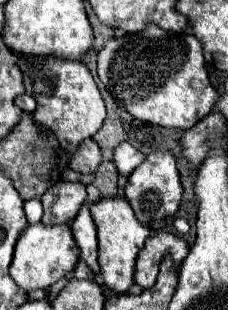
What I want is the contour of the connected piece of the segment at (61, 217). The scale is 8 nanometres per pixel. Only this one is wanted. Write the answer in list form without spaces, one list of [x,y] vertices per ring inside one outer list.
[[[60,181],[56,185],[52,185],[42,197],[42,205],[44,205],[44,217],[42,223],[44,225],[64,225],[70,223],[80,207],[86,203],[88,195],[86,195],[86,187],[82,183],[68,183],[68,181]]]

